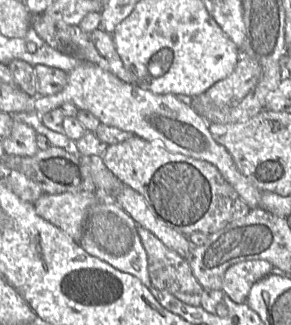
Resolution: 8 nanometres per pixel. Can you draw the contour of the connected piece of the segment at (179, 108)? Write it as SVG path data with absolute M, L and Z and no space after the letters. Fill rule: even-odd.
M83 62L67 73L68 82L60 93L35 98L35 112L40 116L65 103L72 103L79 110L92 113L104 125L129 132L147 141L161 142L170 152L213 164L250 209L260 207L262 191L239 172L231 154L213 139L209 124L191 105L179 101L173 94L154 94L137 85L126 83L111 72L89 62Z

